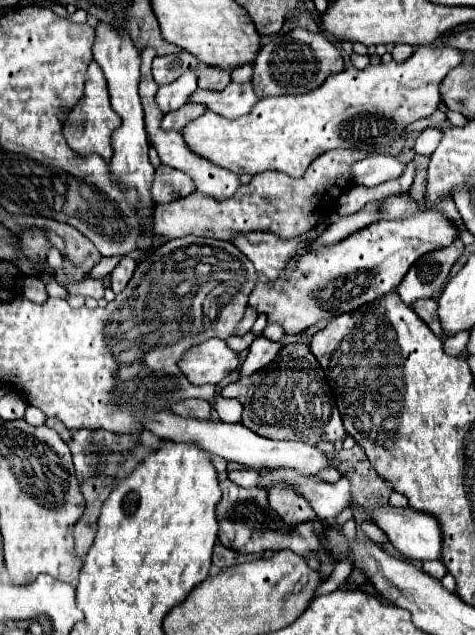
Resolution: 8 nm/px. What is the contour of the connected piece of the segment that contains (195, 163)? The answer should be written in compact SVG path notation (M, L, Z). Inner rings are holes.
M147 48L147 50L141 52L141 84L139 84L139 96L141 96L141 104L143 104L143 110L145 110L145 130L149 134L151 144L157 148L161 162L165 166L171 166L171 168L177 168L177 170L185 172L195 182L195 188L199 192L203 192L203 194L207 194L207 196L211 196L215 200L227 200L229 196L235 196L237 188L241 186L241 180L239 180L237 174L233 174L233 172L229 172L229 170L225 170L225 168L221 168L221 166L217 166L217 164L213 164L213 162L197 156L195 152L191 152L189 146L185 144L181 132L177 132L177 130L163 130L161 128L163 112L159 110L159 106L155 102L155 94L157 94L157 88L159 86L157 86L157 82L151 76L151 62L153 62L153 58L155 58L153 48Z

